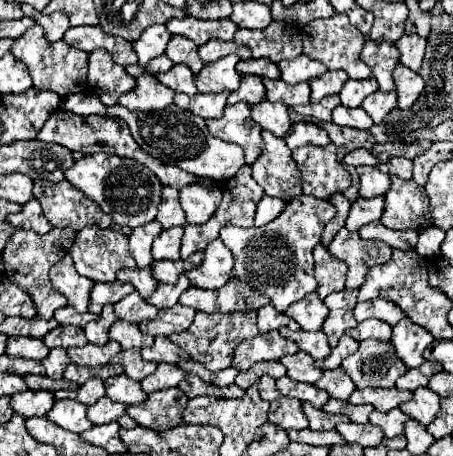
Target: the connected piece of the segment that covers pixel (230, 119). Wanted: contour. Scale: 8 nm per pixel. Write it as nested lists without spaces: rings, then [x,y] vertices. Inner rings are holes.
[[[248,103],[226,105],[224,115],[220,119],[206,121],[206,125],[214,137],[238,143],[244,149],[248,165],[252,165],[254,159],[258,159],[260,151],[264,149],[264,141],[260,135],[262,129],[252,121]]]

